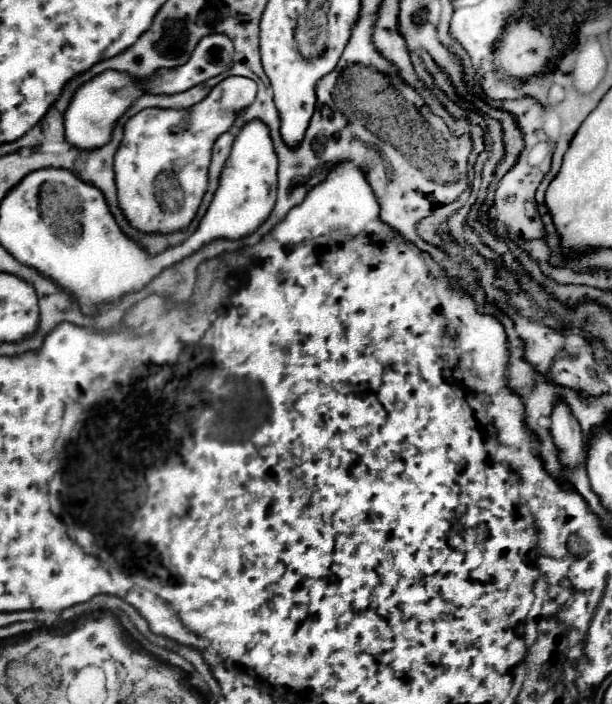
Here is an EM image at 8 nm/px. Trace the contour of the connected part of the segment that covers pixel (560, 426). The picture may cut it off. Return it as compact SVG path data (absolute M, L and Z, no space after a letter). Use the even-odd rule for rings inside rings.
M556 402L550 416L550 432L554 444L560 448L562 466L578 466L584 448L584 432L566 402Z

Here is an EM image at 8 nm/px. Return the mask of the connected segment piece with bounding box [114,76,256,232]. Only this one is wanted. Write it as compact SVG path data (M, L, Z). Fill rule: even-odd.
M228 76L222 82L218 82L210 94L194 104L194 108L184 110L170 110L170 108L144 108L142 112L134 114L126 126L124 126L124 138L120 142L120 148L114 156L114 172L116 172L116 186L118 186L118 202L124 212L124 216L130 220L130 224L142 232L174 232L184 230L190 220L194 218L202 196L208 188L208 166L212 156L212 146L216 138L230 130L234 122L234 112L250 106L256 98L256 82L246 76ZM190 112L218 112L220 118L188 118ZM166 182L176 182L174 192L182 194L170 194L166 190Z

